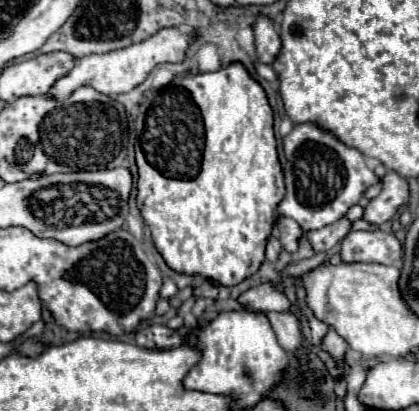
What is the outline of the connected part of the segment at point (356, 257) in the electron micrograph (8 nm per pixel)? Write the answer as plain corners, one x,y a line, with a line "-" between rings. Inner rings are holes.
367,230
349,232
341,244
343,262
377,262
377,264
397,264
403,256
401,242
387,232

